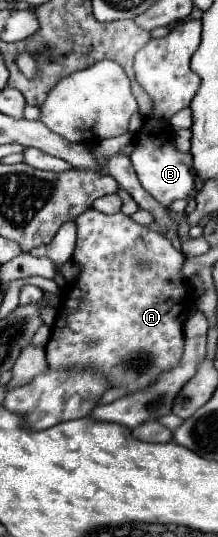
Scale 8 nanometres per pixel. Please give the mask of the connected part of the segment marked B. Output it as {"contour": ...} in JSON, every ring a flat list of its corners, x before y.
{"contour":[[185,20,179,22,175,28,169,30,165,38,151,38,137,54,133,62,135,80,141,84,141,88,151,96,153,108,149,112,149,118,143,122,141,130,135,134,135,150,129,154,131,164,139,176,141,186,161,204,169,204,177,198,189,198,189,194,195,188,195,172,193,172,193,160,189,152,179,152,173,146,173,130,171,130,171,116,179,110,187,108,191,104,191,98,195,96,195,90,199,88,197,74,185,72,185,66,189,66,193,52,197,50,201,42,201,20]]}

